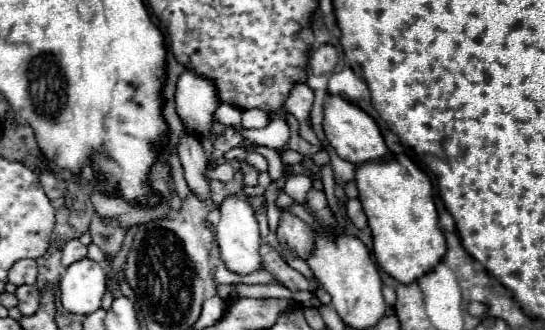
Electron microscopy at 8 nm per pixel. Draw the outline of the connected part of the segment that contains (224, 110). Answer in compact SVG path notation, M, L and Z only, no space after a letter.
M219 105L219 109L215 109L213 113L215 121L225 125L225 127L233 127L233 129L239 129L239 109L233 107L233 105Z

